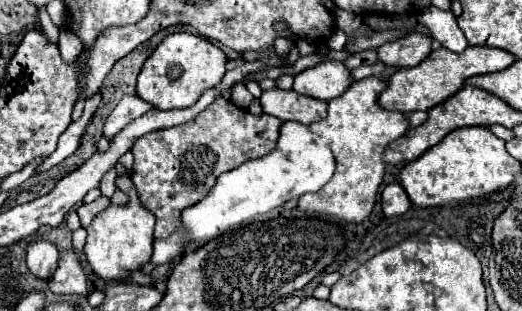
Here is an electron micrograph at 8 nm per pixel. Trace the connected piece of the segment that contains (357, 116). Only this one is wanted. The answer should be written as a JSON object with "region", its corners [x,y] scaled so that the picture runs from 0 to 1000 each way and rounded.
{"region":[[[701,248],[678,260],[651,312],[628,325],[628,376],[594,402],[636,479],[644,505],[640,569],[609,614],[575,633],[571,672],[590,688],[655,698],[663,711],[690,717],[701,704],[720,653],[724,601],[736,576],[736,479],[755,447],[770,441],[782,415],[782,383],[766,357],[739,357],[724,338],[724,305],[739,286],[739,260],[728,248]]]}

